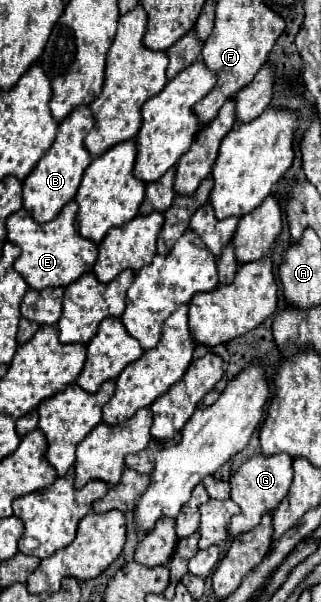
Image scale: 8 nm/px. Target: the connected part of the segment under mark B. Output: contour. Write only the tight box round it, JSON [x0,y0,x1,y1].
[22,107,94,223]

